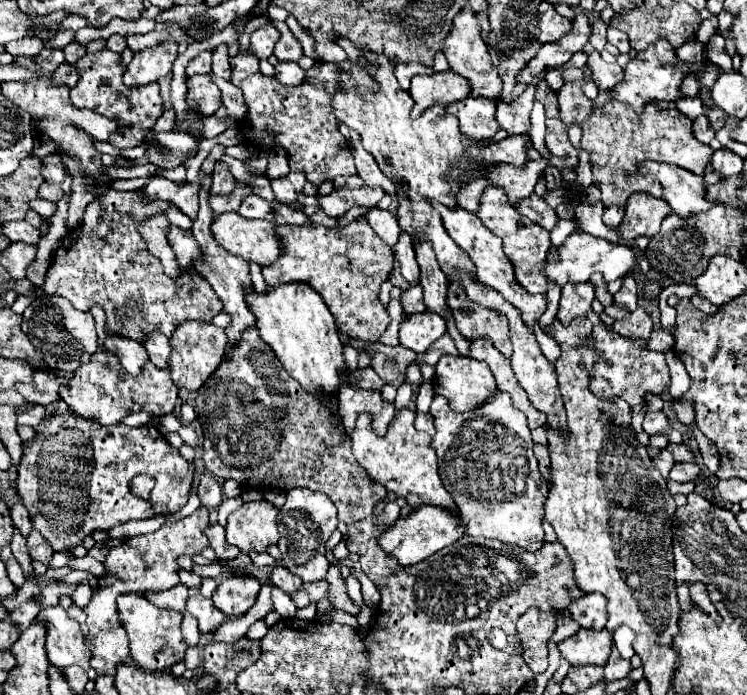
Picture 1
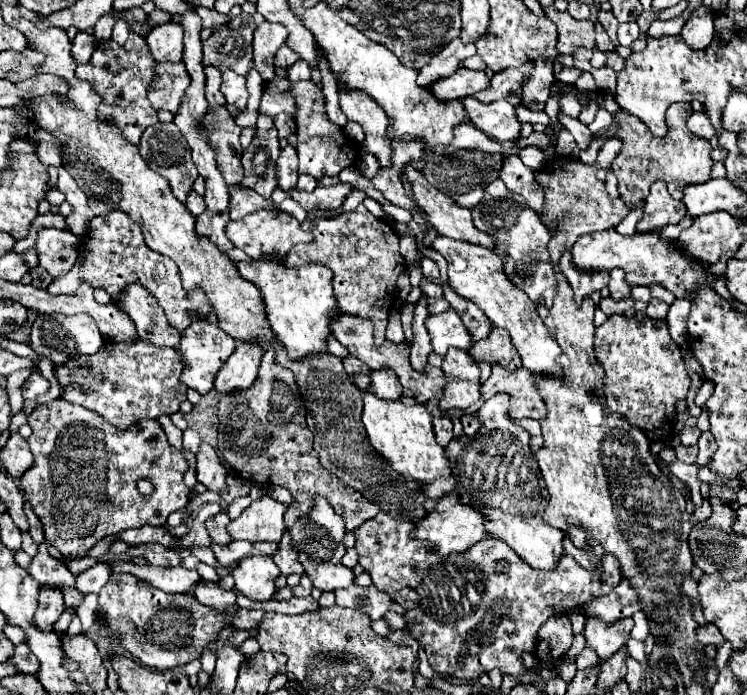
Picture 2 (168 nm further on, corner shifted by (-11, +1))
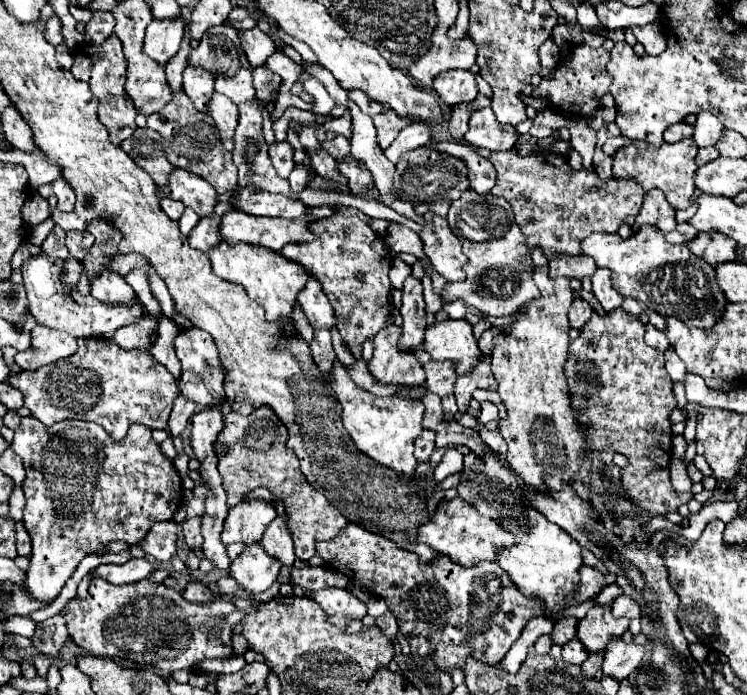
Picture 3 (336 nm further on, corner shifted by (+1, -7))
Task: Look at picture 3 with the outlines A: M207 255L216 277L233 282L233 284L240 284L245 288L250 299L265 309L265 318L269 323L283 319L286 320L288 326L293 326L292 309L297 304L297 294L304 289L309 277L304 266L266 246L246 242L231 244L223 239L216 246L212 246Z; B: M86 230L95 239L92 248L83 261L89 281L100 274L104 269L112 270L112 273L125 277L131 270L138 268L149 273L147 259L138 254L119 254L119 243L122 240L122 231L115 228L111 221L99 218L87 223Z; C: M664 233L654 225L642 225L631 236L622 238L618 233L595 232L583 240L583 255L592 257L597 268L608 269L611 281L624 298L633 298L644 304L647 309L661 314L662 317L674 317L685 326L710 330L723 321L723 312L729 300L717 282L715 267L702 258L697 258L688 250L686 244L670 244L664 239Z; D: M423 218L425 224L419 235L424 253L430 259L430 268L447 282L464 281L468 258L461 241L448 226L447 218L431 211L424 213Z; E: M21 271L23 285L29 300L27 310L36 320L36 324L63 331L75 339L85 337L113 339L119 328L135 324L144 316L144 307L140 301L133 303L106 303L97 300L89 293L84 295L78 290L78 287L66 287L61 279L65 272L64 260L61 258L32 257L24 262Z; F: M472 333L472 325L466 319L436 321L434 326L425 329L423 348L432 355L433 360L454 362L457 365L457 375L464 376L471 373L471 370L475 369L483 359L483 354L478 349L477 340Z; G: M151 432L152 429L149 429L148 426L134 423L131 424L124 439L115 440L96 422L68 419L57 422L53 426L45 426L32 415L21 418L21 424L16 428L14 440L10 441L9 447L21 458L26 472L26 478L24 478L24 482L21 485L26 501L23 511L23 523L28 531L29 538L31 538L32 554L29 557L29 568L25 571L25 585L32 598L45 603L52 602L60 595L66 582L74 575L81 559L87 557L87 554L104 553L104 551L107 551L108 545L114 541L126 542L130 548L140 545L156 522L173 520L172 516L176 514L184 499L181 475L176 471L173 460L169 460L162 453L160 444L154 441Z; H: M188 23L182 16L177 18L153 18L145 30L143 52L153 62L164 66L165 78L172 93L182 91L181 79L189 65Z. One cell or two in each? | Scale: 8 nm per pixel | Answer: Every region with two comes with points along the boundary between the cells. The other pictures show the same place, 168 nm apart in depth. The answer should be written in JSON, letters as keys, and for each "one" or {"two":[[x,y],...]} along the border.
{"A":"one","B":"one","C":"one","D":"one","E":"one","F":"one","G":"one","H":{"two":[[186,31],[183,35],[182,43],[175,54],[163,65]]}}

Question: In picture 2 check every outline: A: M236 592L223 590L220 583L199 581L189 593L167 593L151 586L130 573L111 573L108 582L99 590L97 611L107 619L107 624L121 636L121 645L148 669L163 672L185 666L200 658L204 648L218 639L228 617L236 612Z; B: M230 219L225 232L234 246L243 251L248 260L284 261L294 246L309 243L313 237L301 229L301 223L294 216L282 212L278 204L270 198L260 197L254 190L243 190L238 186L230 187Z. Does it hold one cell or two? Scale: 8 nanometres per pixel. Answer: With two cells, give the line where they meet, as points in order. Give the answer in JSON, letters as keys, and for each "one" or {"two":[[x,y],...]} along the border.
{"A":{"two":[[192,592],[197,601],[219,612],[228,611],[232,607],[235,608]]},"B":{"two":[[281,211],[270,212],[262,209],[257,212],[248,213],[244,217],[231,220]]}}

